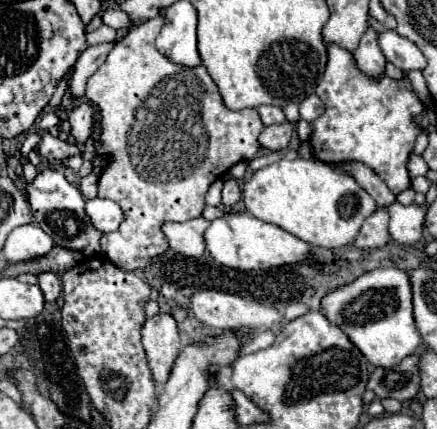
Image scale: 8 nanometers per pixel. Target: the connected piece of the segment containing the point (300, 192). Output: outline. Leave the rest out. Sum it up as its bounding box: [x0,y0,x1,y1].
[242,157,376,249]

